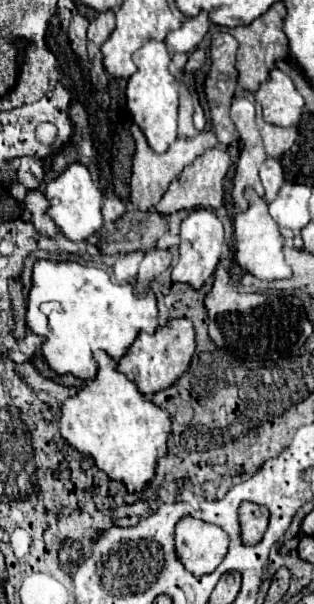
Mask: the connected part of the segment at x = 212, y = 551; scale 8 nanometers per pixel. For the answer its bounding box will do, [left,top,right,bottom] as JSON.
[174,516,228,574]

